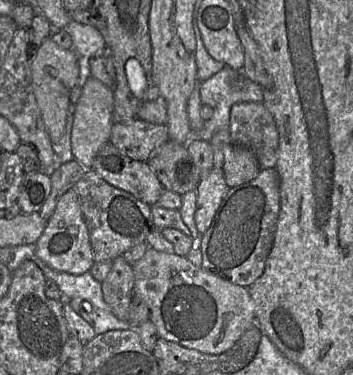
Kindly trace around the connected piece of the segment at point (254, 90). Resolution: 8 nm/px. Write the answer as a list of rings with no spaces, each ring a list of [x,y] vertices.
[[[224,67],[211,78],[199,84],[200,100],[202,104],[212,107],[214,114],[211,120],[217,122],[217,131],[229,130],[231,108],[240,102],[256,101],[263,102],[263,88],[250,80],[243,71],[234,70],[231,67]]]

